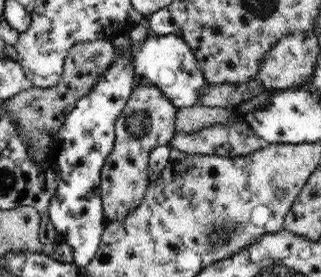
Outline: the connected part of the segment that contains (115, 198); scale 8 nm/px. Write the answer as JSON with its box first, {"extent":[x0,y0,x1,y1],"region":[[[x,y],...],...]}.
{"extent":[99,85,178,225],"region":[[[135,85],[133,87],[132,93],[122,113],[117,115],[114,124],[114,145],[101,171],[99,188],[101,191],[100,195],[105,225],[110,225],[110,223],[114,223],[114,221],[122,223],[122,221],[142,203],[142,199],[144,199],[144,195],[146,195],[147,185],[149,184],[147,169],[149,168],[148,161],[150,155],[152,155],[152,151],[154,151],[156,147],[162,147],[162,145],[168,146],[169,141],[178,134],[175,128],[176,114],[177,108],[166,99],[166,96],[157,87],[153,85],[148,87],[145,85]]]}

